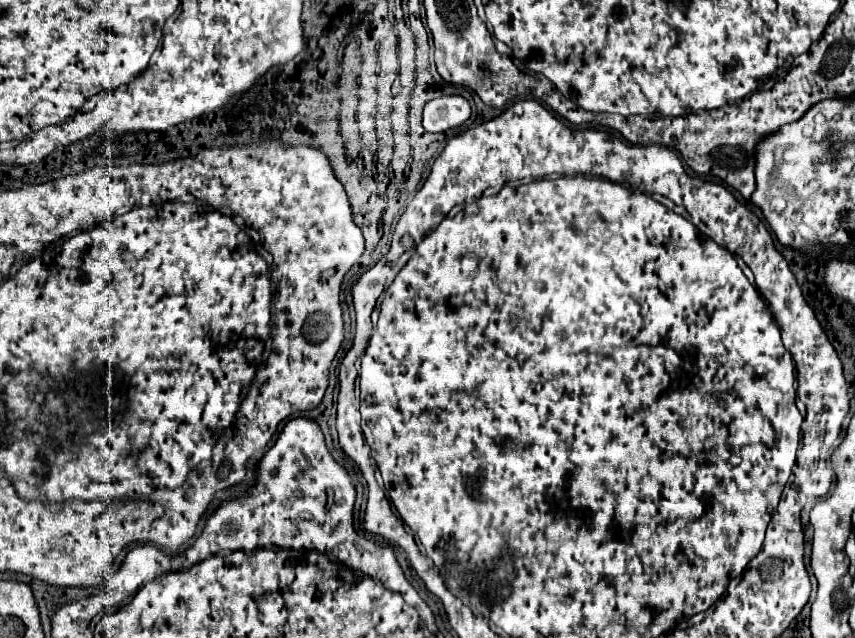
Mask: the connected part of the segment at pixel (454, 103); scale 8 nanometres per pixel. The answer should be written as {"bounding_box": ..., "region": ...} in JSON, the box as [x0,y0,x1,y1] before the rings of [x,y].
{"bounding_box":[423,96,471,132],"region":[[[439,96],[425,104],[423,128],[427,132],[447,132],[461,126],[471,116],[471,106],[463,96]]]}

